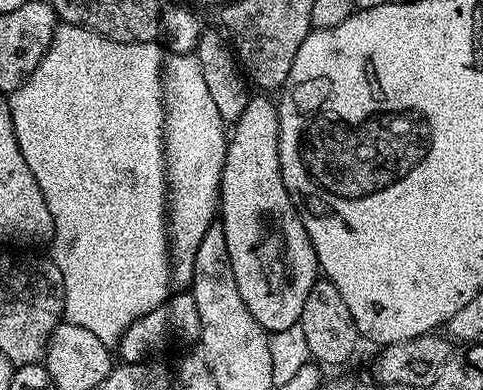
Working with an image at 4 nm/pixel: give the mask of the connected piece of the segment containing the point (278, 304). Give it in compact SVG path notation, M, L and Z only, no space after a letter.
M252 95L241 118L233 122L221 174L219 202L237 290L241 290L245 306L249 306L249 314L270 334L298 324L301 306L305 306L305 298L321 273L309 234L305 234L305 226L281 178L279 110L276 101L267 96L270 95Z

